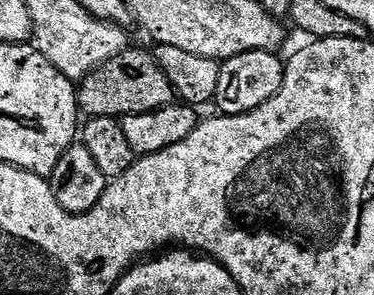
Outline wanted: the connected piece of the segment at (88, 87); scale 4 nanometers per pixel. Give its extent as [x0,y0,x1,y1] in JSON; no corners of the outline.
[76,47,176,118]

